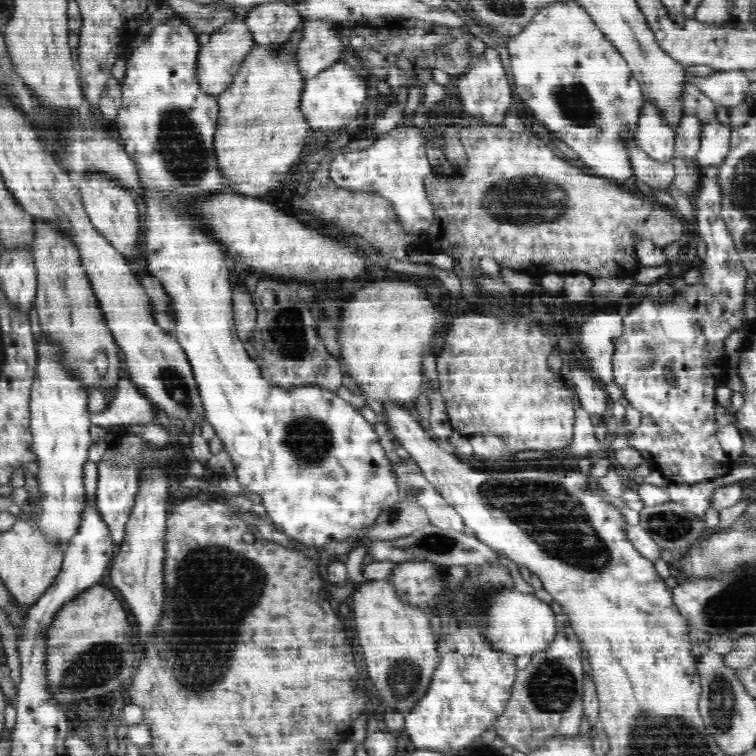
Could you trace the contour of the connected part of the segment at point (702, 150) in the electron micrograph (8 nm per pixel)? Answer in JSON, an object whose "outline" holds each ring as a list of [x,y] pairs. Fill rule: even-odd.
{"outline":[[[717,119],[702,124],[699,151],[694,158],[704,169],[724,162],[731,147],[731,128],[725,127]]]}

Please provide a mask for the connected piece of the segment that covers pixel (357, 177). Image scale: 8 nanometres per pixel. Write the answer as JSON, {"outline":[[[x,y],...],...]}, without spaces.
{"outline":[[[414,119],[408,125],[405,124],[406,120],[401,120],[394,130],[380,139],[375,138],[366,150],[336,153],[328,162],[328,179],[338,188],[381,194],[391,202],[394,212],[400,217],[400,223],[416,239],[425,233],[425,228],[435,214],[424,185],[427,172],[430,172],[424,146],[426,141],[424,135],[414,126]]]}

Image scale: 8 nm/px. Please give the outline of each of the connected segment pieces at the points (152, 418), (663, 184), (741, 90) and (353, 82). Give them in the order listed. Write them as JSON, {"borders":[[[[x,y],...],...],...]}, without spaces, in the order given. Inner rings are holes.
{"borders":[[[[124,371],[119,374],[115,397],[109,400],[104,410],[90,414],[90,421],[107,430],[116,425],[163,422],[159,414],[154,412],[152,402],[138,392],[137,386]]],[[[636,137],[632,144],[628,146],[630,159],[635,175],[646,185],[654,190],[668,192],[675,178],[675,168],[672,162],[659,163],[647,155],[639,146]]],[[[730,70],[718,71],[706,78],[693,77],[690,84],[708,95],[716,106],[729,109],[745,103],[751,82],[744,71]]],[[[341,60],[335,66],[322,70],[314,77],[305,78],[301,96],[301,112],[311,130],[339,130],[349,123],[349,119],[362,117],[362,109],[368,98],[368,88],[350,64]]]]}

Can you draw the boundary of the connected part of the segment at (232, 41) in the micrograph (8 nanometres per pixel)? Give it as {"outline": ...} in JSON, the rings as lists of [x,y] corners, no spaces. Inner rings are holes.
{"outline":[[[242,15],[227,21],[217,32],[212,33],[210,42],[201,45],[196,62],[196,80],[198,80],[200,91],[212,98],[222,95],[233,84],[234,76],[241,71],[246,56],[255,44],[250,29],[242,20]]]}

